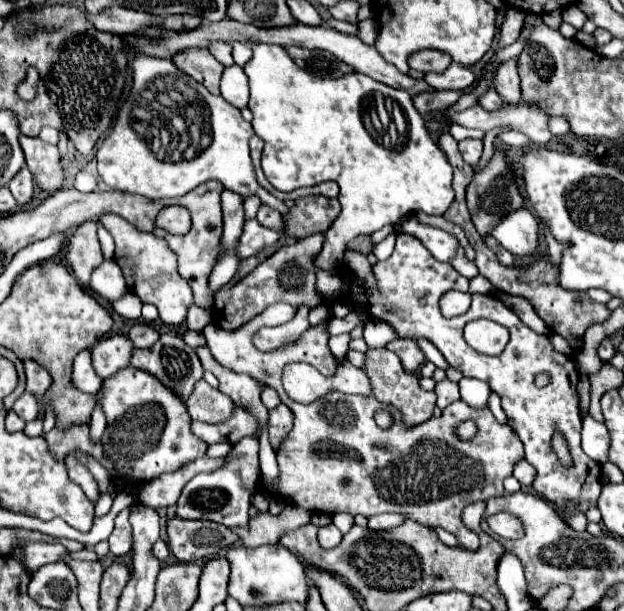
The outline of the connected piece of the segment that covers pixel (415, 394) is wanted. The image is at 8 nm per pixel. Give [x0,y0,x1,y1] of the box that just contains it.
[363,349,435,427]

